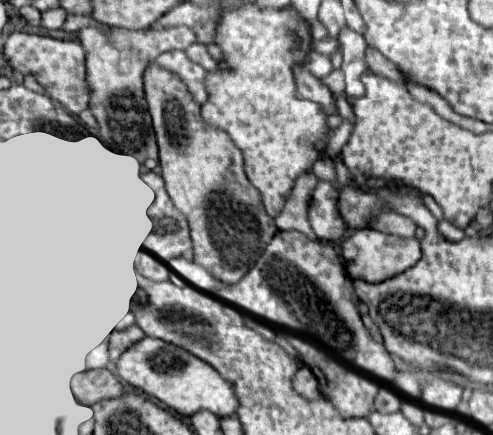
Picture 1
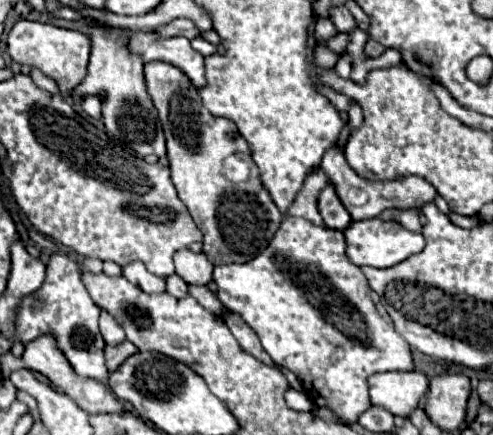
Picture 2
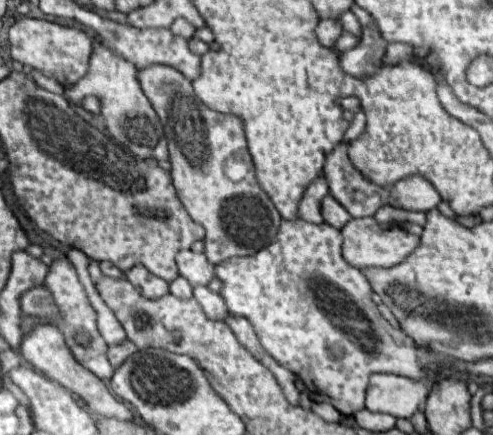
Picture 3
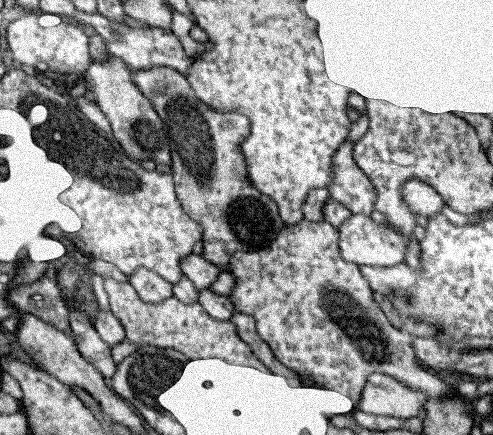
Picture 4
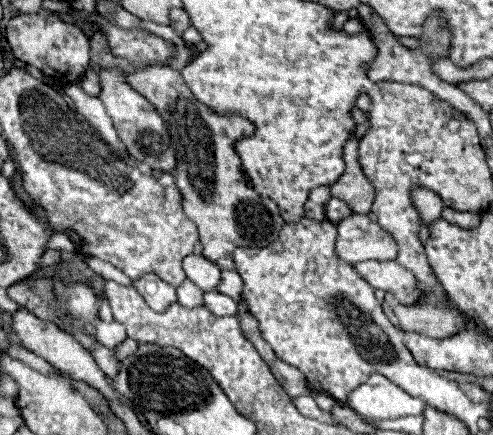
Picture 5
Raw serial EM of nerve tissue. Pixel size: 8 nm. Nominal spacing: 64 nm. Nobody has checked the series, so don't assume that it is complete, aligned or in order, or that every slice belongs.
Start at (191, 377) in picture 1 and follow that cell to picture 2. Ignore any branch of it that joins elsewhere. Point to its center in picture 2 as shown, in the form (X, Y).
(164, 391)

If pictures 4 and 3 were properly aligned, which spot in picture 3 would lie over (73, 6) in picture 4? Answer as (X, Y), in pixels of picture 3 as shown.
(73, 6)

